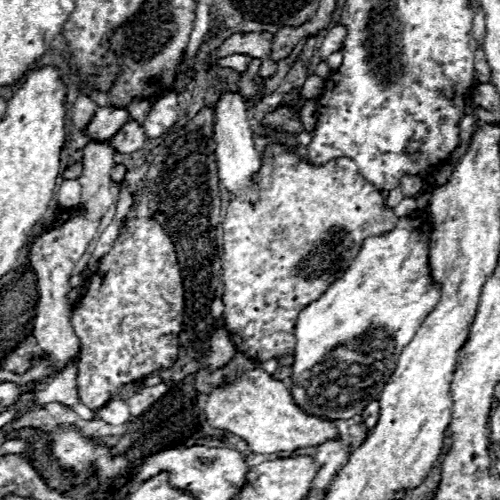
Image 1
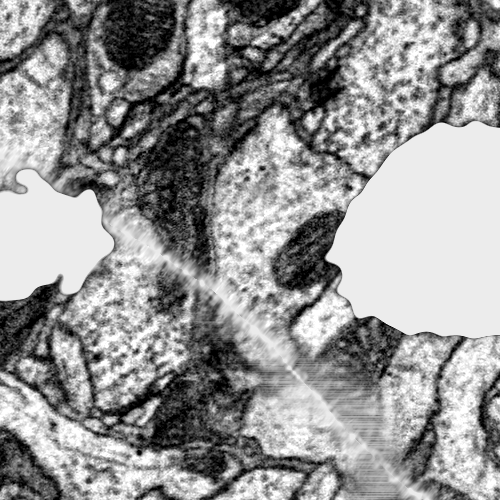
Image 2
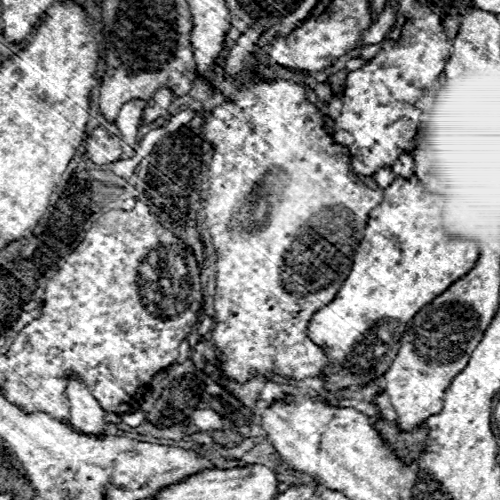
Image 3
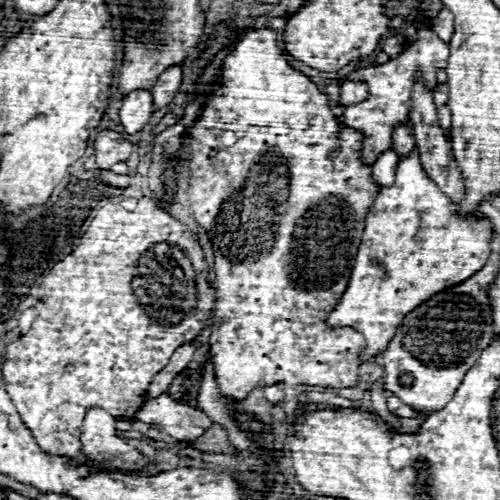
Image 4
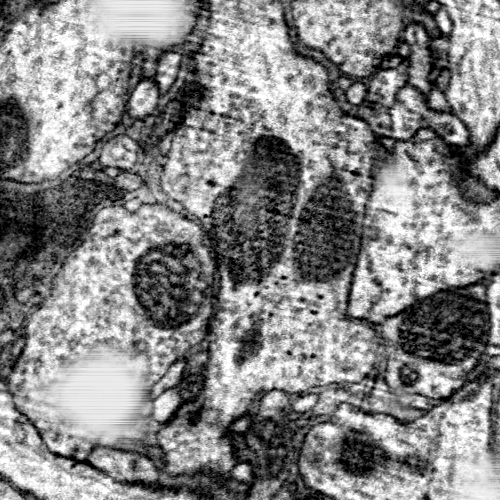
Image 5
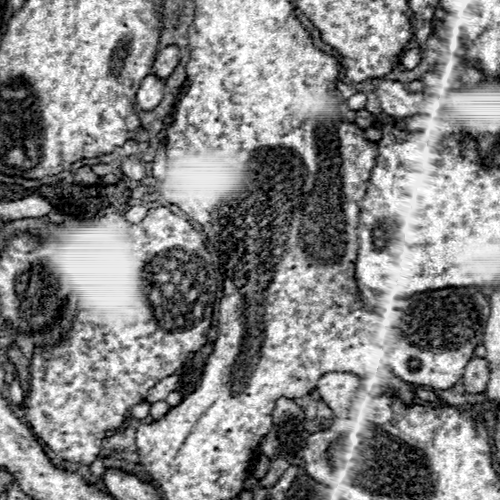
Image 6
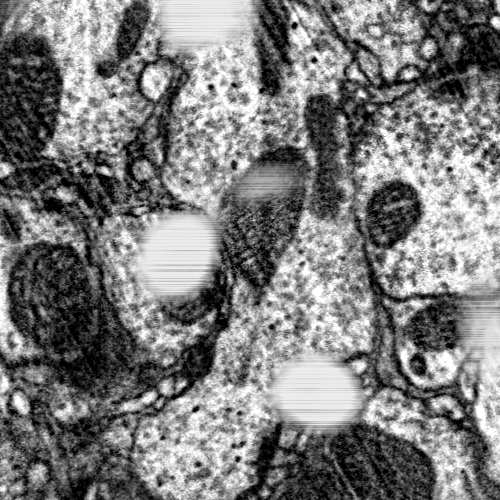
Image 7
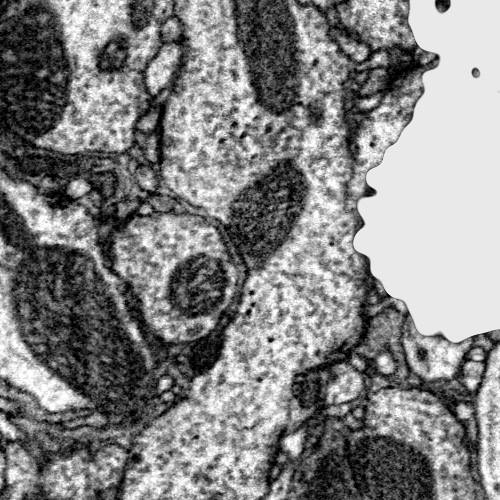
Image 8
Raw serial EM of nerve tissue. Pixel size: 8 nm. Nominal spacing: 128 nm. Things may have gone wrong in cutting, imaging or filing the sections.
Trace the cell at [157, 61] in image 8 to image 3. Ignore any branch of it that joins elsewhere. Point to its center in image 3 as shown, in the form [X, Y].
[129, 121]

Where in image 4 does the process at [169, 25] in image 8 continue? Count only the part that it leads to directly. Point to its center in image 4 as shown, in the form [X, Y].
[165, 90]

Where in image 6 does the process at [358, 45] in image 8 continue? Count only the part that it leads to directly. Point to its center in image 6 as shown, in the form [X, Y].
[397, 101]

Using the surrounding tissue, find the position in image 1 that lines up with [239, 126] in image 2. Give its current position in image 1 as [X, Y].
[245, 130]

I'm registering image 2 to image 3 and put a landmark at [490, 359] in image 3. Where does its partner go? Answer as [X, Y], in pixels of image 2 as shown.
[484, 355]

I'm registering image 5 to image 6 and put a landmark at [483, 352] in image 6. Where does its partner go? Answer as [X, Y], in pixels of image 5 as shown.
[481, 357]

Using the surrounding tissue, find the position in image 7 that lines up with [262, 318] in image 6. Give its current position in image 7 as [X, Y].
[264, 313]

